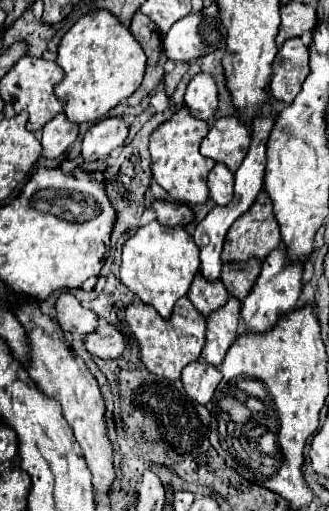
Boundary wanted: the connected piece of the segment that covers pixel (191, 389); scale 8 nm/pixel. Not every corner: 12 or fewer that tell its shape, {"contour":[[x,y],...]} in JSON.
{"contour":[[202,360],[188,364],[180,376],[186,394],[198,404],[212,400],[216,366]]}

